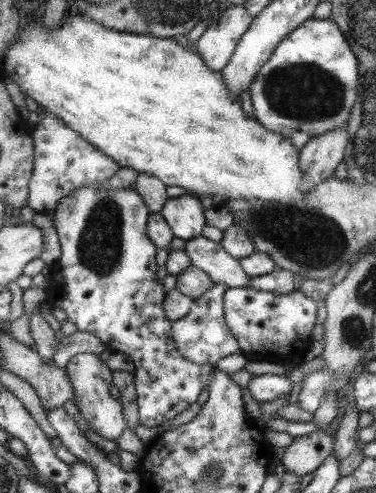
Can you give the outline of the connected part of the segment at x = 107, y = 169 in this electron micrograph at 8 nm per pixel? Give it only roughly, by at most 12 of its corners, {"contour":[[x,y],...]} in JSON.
{"contour":[[53,113],[32,126],[28,208],[46,217],[120,165]]}

